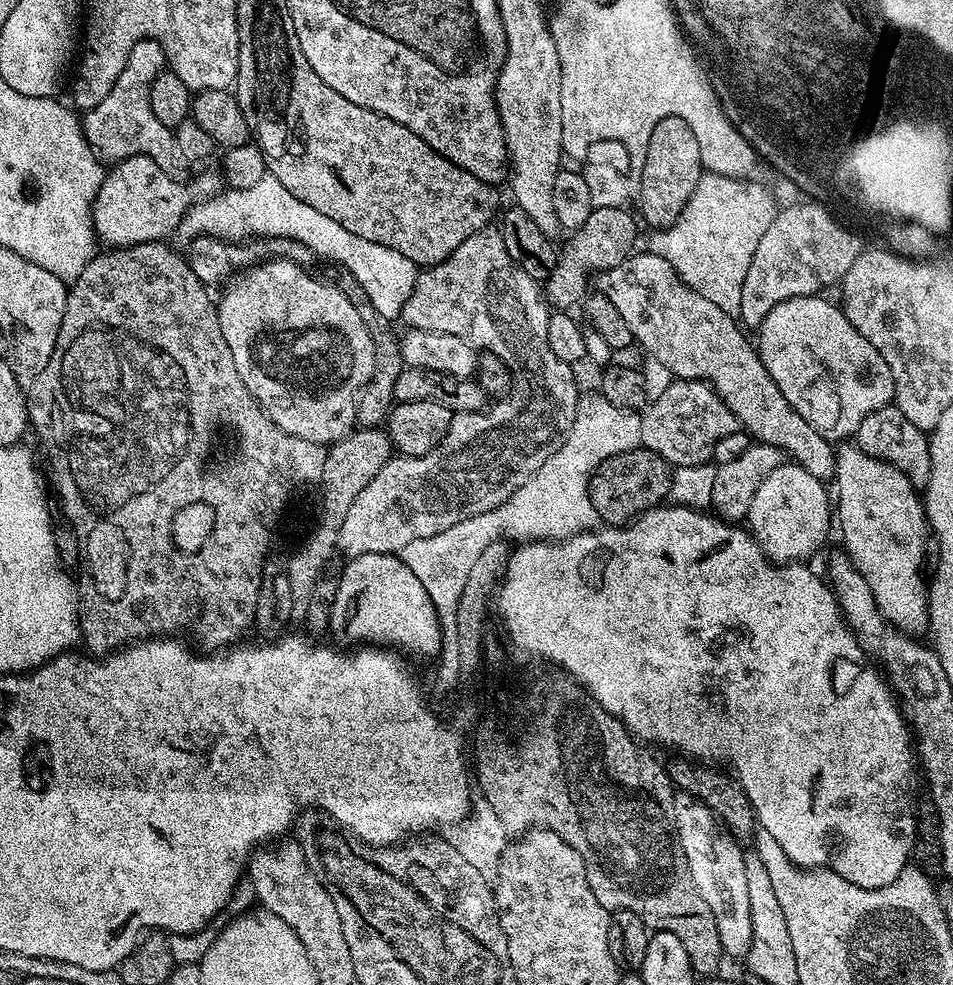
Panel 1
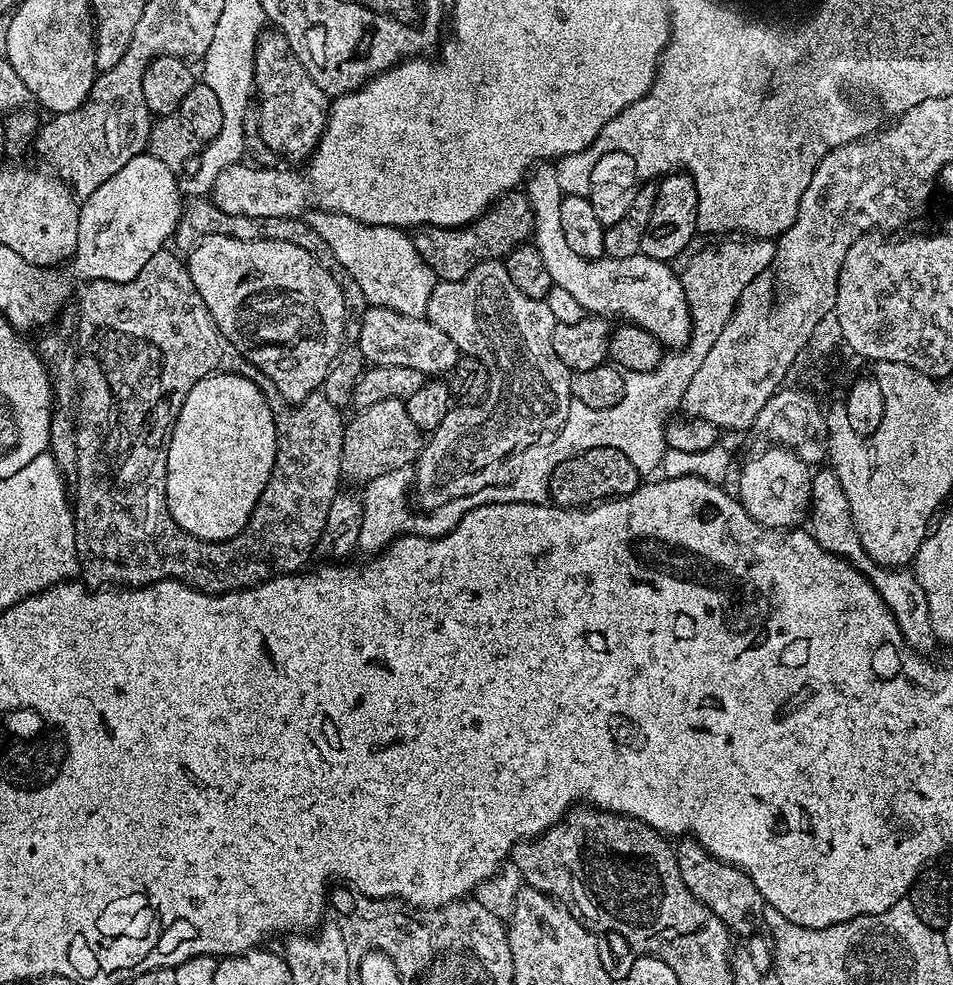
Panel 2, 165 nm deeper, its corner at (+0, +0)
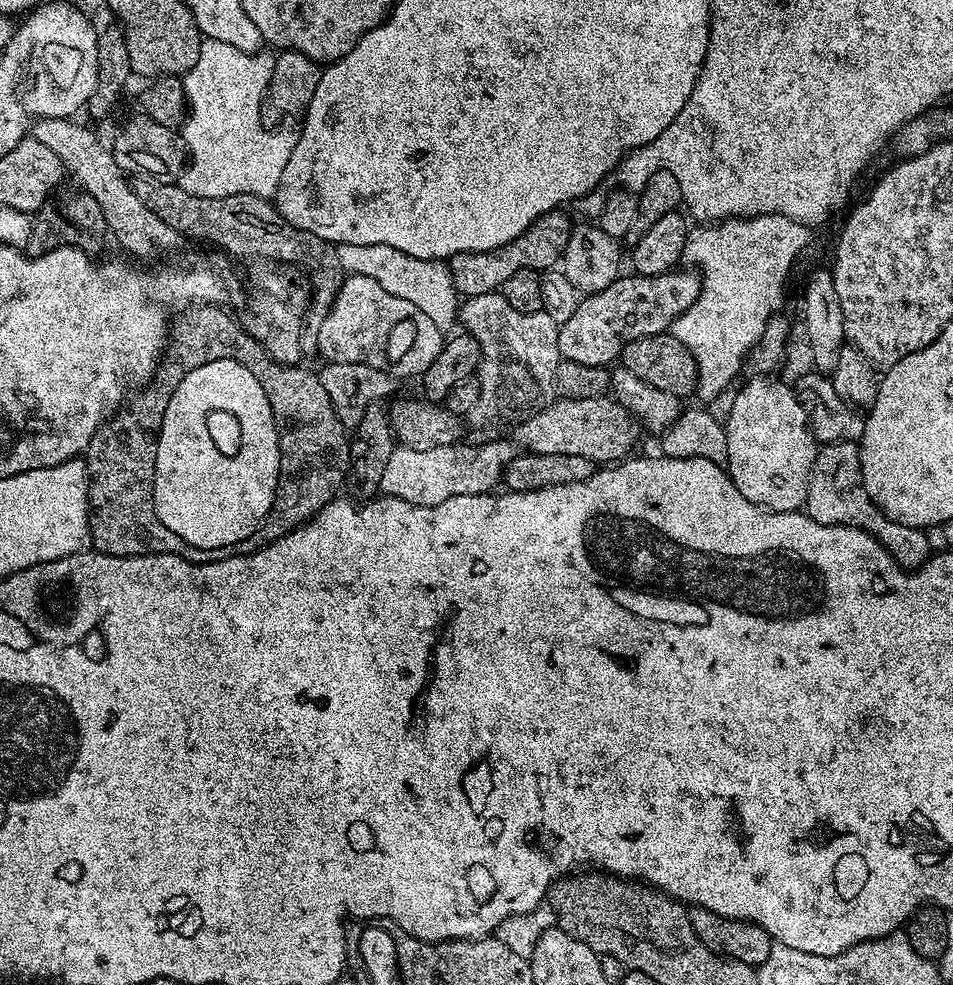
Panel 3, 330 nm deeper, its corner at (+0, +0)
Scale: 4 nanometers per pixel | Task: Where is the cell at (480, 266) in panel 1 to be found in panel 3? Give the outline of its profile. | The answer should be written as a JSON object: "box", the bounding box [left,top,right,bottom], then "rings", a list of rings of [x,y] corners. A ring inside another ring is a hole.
{"box":[458,291,562,428],"rings":[[[503,291],[491,292],[490,294],[478,294],[477,296],[469,296],[459,305],[458,320],[462,325],[463,331],[469,336],[473,336],[480,344],[481,361],[478,369],[478,379],[480,381],[480,397],[478,398],[478,406],[474,413],[474,419],[480,424],[485,424],[488,428],[508,428],[521,424],[523,420],[529,420],[535,412],[540,412],[543,408],[547,408],[549,404],[557,399],[556,394],[556,371],[562,359],[558,350],[558,334],[560,333],[560,325],[550,318],[546,312],[523,312],[522,310],[514,310],[514,306],[510,306],[510,302],[506,302]]]}

